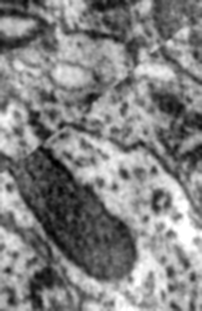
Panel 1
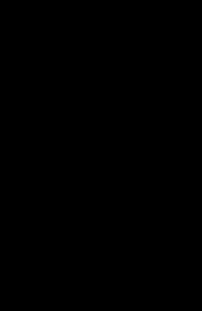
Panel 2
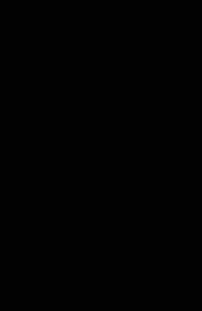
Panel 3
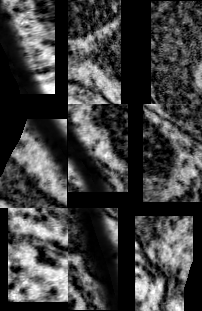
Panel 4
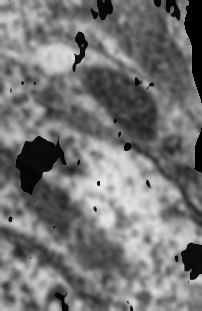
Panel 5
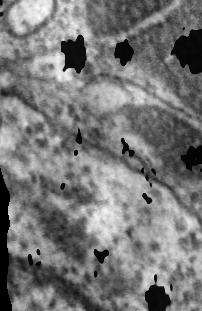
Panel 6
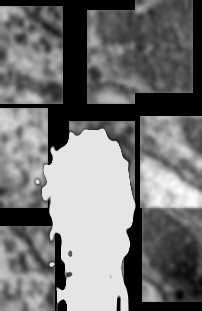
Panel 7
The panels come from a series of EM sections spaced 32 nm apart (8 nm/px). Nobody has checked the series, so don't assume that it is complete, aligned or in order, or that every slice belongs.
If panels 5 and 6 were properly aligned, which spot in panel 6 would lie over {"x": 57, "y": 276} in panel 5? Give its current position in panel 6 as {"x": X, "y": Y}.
{"x": 75, "y": 305}

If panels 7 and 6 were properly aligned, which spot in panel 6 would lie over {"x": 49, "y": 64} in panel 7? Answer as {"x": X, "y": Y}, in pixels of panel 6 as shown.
{"x": 73, "y": 167}

